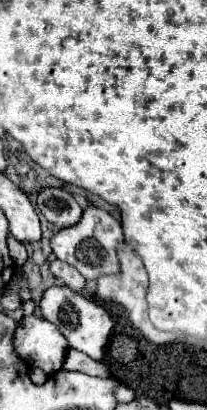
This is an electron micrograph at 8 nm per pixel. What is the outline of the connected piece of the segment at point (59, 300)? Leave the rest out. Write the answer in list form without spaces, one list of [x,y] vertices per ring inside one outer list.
[[[52,286],[52,288],[48,288],[44,292],[44,296],[42,296],[38,306],[40,306],[42,316],[48,322],[56,324],[58,330],[66,336],[70,348],[76,348],[76,350],[88,354],[94,360],[102,360],[104,346],[106,346],[106,342],[110,338],[114,322],[112,322],[112,318],[108,316],[108,312],[100,304],[96,304],[92,300],[86,300],[80,292],[74,292],[68,286]]]

